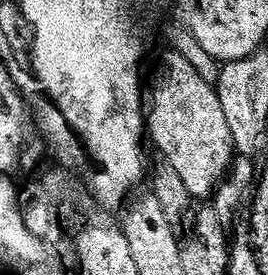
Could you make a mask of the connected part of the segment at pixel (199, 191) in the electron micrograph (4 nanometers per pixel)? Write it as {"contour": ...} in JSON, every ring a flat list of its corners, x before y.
{"contour":[[169,51,162,59,161,74,153,81,153,90,147,93,147,137,153,140,155,148,161,152,160,156,175,172,179,179,183,179,183,187,187,187,190,198,208,198,217,188,225,172,235,156,231,130,227,127,227,119,223,116,223,107,219,107,219,95,216,88,183,55]]}

